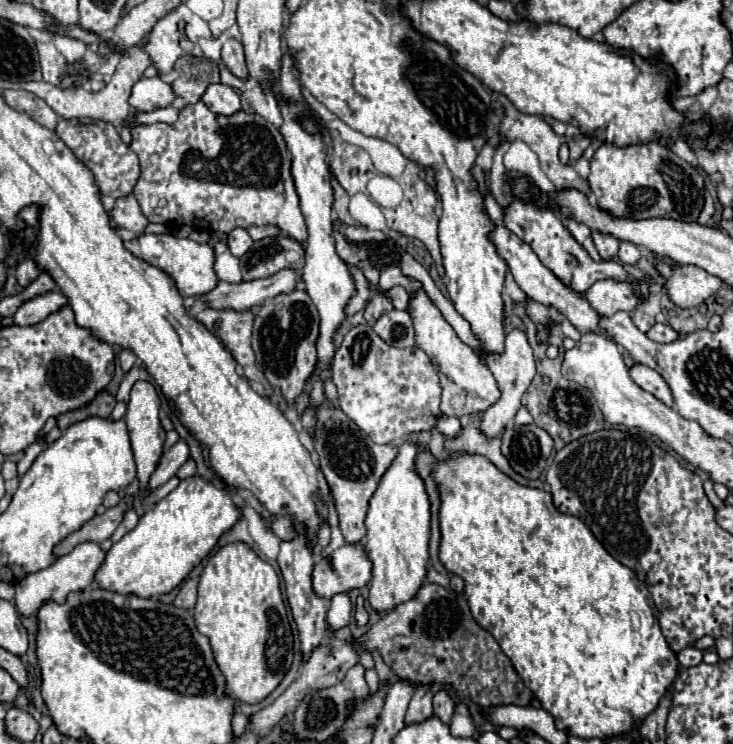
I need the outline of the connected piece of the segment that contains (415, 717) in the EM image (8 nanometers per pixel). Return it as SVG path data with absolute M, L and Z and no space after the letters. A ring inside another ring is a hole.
M430 685L416 687L406 713L406 723L420 723L420 719L428 719L428 715L432 715L432 695L434 693Z

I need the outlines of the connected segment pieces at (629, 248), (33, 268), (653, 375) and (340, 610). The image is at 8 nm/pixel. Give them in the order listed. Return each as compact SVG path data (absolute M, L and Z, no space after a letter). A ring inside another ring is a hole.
M620 243L620 251L618 257L622 263L630 263L634 265L640 259L640 249L634 243Z
M26 257L24 261L20 261L20 265L16 267L16 279L22 287L28 287L36 277L40 275L40 269L36 265L36 261L32 257Z
M632 365L630 367L630 377L634 379L636 385L640 385L644 391L656 395L662 403L666 403L668 407L672 405L672 393L670 393L670 387L666 385L666 381L662 379L660 373L656 373L654 369L646 367L646 365Z
M336 593L330 599L330 609L326 615L328 629L332 633L336 633L338 629L342 629L350 623L350 617L352 617L352 601L350 601L348 593Z

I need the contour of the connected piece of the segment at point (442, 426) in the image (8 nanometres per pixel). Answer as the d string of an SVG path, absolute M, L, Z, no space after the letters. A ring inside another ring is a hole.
M440 417L436 423L436 429L440 431L440 435L456 435L460 431L460 421L458 419L444 419Z

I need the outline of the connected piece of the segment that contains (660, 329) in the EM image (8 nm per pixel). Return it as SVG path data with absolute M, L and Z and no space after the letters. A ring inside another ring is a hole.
M654 323L646 335L658 343L672 343L678 339L678 333L670 325L662 325L662 323Z

